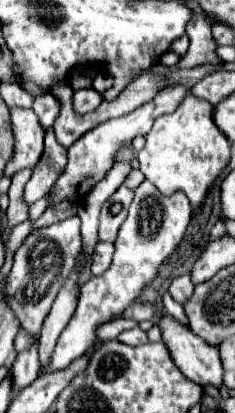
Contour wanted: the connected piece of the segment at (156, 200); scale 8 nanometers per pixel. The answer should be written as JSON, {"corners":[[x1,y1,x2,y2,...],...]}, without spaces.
{"corners":[[147,179,135,189,135,197,129,207,129,217,121,225,119,237,115,241,115,255,111,267,105,271,105,275,91,277,85,283,77,311,71,317,69,325,63,329,61,337,57,339,49,367,41,367,39,375,63,371,71,365,71,361,85,355,85,351,97,339,95,335,97,327,113,319,115,315,123,313,123,309,129,307,141,295,143,287,157,277,159,265,175,251,189,221,191,221,191,205,185,193,173,193,171,197,167,197]]}

